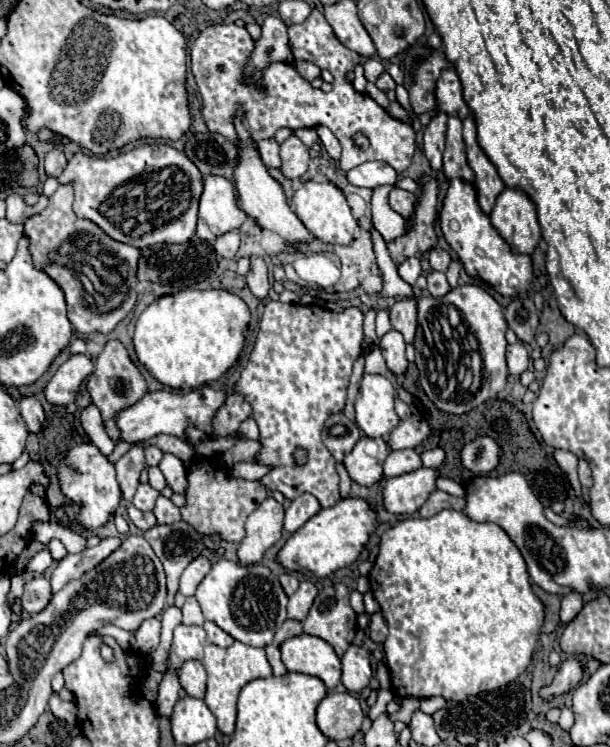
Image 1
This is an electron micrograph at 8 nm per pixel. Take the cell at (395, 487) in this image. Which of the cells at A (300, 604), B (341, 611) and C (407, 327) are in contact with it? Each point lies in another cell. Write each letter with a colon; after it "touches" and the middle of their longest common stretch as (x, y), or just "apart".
A: apart
B: apart
C: apart

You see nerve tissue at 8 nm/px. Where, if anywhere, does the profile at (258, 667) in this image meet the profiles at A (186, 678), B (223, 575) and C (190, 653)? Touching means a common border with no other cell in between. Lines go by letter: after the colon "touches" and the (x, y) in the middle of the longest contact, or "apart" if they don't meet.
A: touches (206, 678)
B: touches (248, 644)
C: touches (202, 651)

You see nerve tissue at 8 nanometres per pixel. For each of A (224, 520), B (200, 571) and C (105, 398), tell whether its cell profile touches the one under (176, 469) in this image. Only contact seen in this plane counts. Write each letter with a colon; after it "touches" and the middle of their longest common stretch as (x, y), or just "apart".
A: touches (186, 482)
B: apart
C: apart

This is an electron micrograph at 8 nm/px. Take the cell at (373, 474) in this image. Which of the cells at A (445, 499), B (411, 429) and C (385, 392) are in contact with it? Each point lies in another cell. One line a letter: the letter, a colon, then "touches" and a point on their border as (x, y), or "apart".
A: apart
B: touches (387, 445)
C: touches (373, 437)

